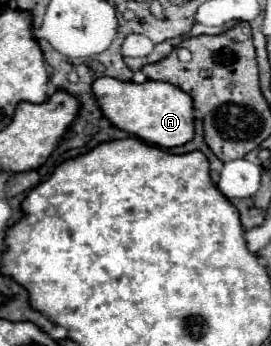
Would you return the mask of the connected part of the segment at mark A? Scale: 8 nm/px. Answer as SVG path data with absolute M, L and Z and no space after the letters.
M98 78L92 84L94 98L104 112L104 116L120 130L160 148L182 146L194 136L194 116L192 116L192 98L182 92L178 86L168 82L122 82L116 78Z

